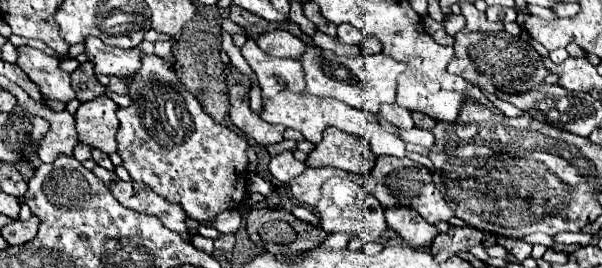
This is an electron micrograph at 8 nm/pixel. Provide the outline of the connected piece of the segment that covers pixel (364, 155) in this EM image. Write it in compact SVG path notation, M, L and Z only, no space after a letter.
M327 128L323 140L309 152L305 164L311 168L333 166L355 174L369 174L377 156L365 138L347 134L339 128Z

